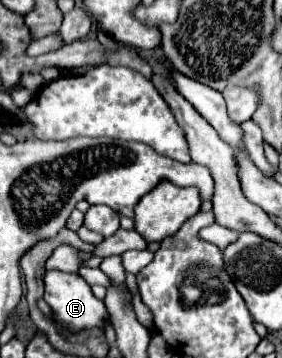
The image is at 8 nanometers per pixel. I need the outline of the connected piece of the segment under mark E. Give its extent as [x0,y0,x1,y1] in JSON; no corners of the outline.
[44,271,110,333]

